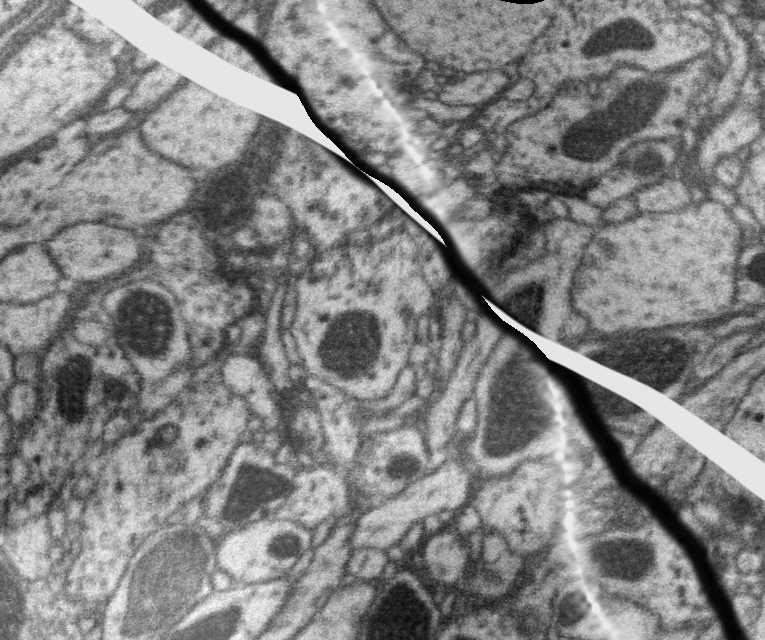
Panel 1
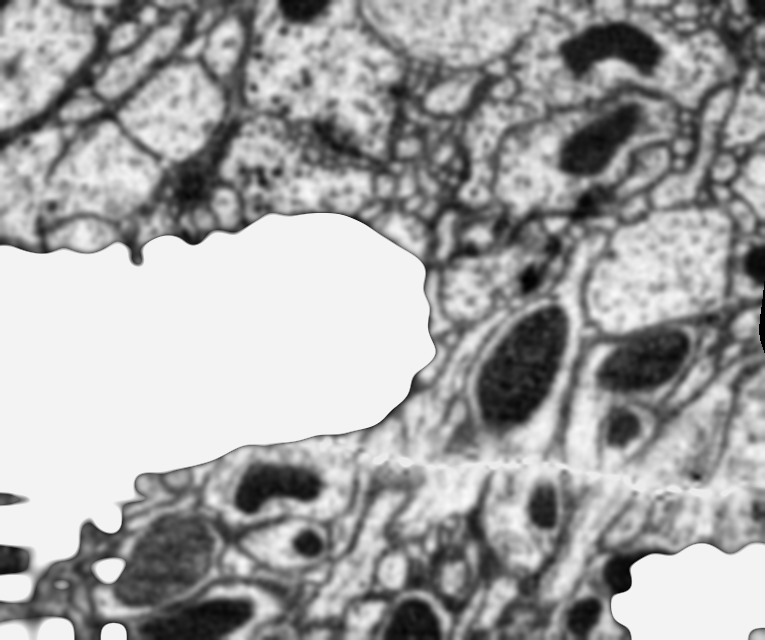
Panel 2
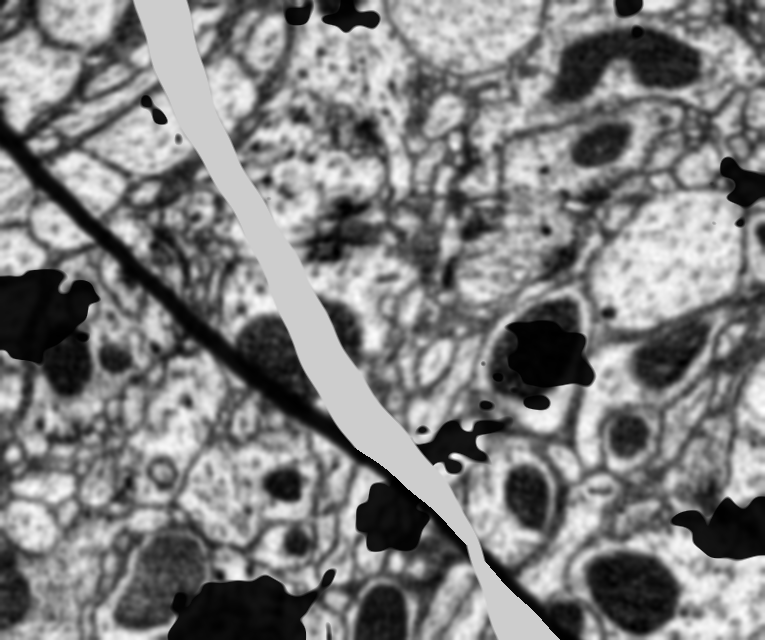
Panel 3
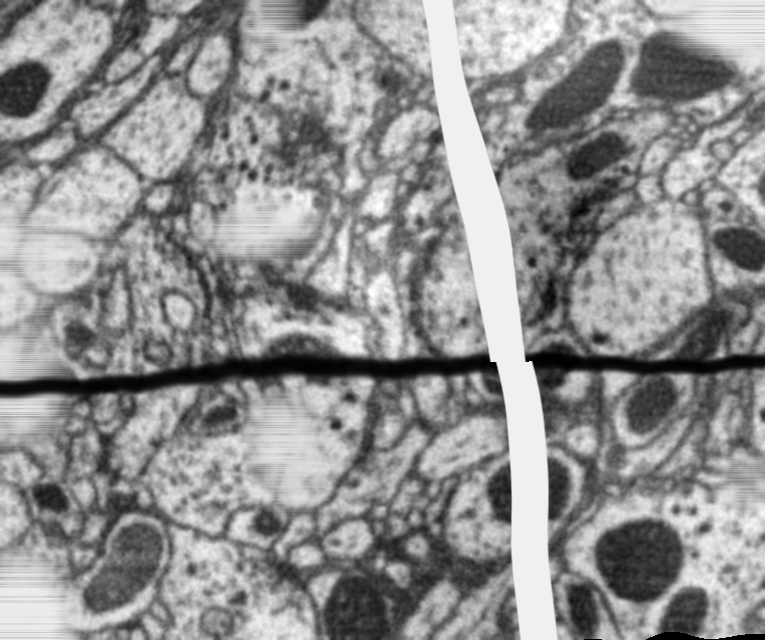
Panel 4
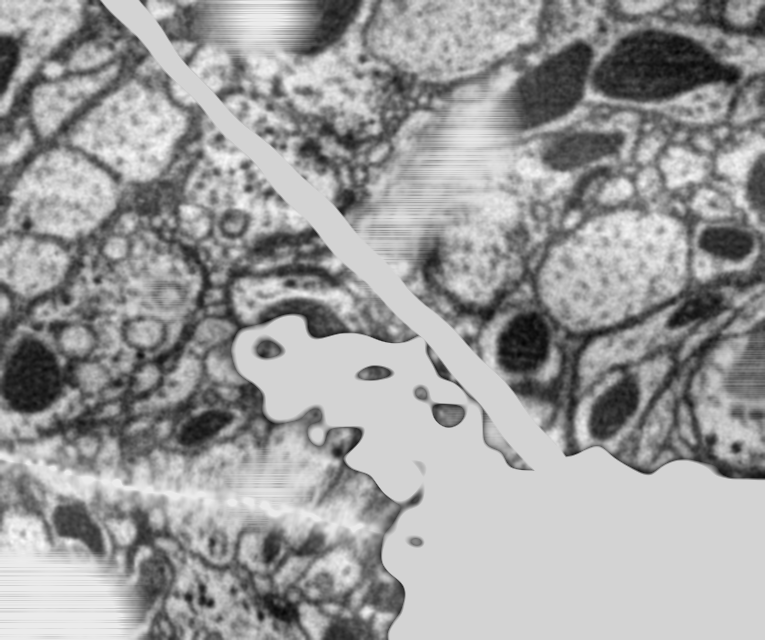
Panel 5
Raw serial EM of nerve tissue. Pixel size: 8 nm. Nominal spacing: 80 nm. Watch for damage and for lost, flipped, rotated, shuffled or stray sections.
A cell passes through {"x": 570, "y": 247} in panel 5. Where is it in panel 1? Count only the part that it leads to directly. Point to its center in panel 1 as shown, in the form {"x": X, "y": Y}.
{"x": 674, "y": 272}

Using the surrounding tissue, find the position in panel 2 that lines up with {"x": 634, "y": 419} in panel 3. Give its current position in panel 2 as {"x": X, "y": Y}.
{"x": 624, "y": 409}

